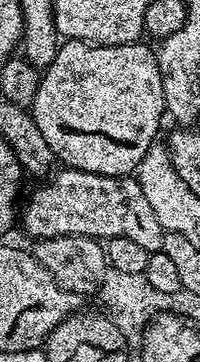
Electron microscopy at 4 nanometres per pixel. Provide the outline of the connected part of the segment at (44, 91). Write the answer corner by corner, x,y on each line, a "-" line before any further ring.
67,40
60,43
57,58
48,68
42,69
37,98
33,98
29,109
32,118
36,120
38,129
45,136
45,141
52,148
56,161
68,168
76,168
82,172
92,172
102,176
125,176
134,173
139,163
145,158
145,154
151,145
156,143
159,132
159,119
165,116
165,105
163,102
163,75
159,69
159,58
154,51
151,52
143,45
143,42
134,44
89,44
85,40

